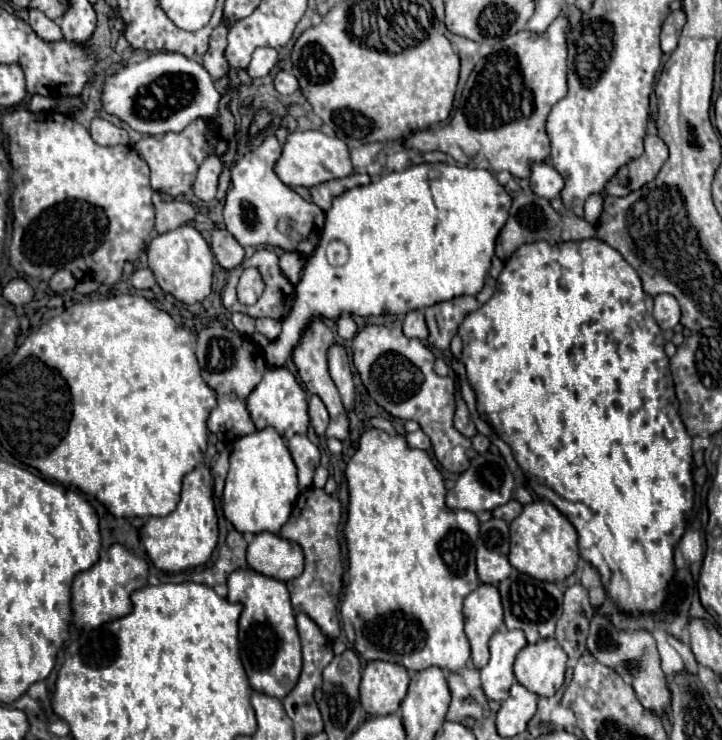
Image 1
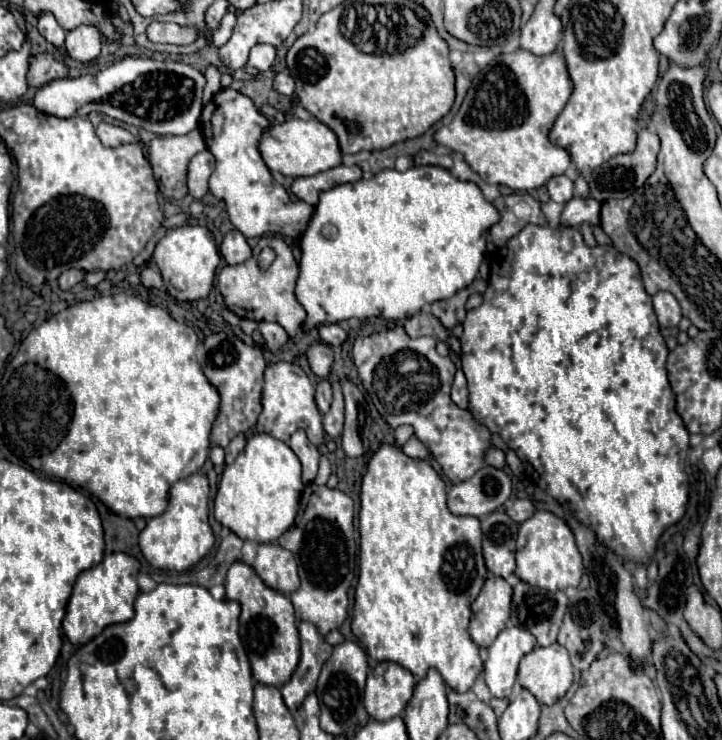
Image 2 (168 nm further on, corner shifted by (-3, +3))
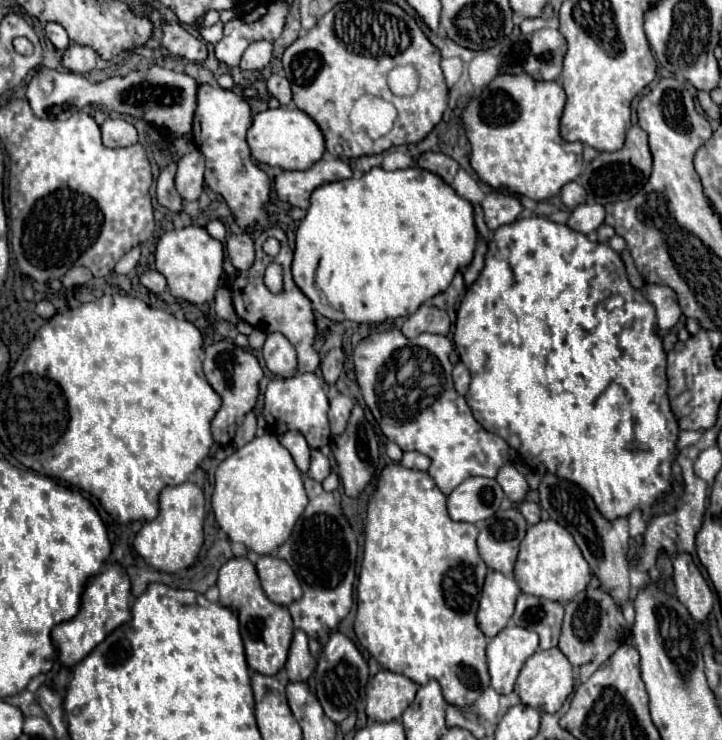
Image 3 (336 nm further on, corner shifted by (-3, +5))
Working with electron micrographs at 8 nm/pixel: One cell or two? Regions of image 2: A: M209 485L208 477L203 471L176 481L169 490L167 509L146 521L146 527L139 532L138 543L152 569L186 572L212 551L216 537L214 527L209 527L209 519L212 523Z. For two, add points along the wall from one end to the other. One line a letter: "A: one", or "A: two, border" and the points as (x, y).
A: one

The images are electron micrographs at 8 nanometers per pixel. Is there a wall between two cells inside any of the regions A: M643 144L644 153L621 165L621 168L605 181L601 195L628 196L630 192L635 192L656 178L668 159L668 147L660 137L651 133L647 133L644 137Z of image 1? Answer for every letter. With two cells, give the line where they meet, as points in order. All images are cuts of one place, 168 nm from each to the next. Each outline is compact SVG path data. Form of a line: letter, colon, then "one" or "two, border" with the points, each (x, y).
A: one

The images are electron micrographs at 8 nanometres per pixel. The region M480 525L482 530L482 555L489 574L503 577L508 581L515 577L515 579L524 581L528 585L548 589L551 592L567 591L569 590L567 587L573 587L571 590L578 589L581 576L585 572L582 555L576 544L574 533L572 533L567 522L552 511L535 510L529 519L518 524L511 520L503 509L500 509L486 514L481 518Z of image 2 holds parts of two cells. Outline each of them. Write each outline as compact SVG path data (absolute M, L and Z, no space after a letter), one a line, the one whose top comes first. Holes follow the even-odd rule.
M500 509L486 514L481 518L480 525L482 555L489 574L511 581L516 569L516 537L519 524Z
M535 510L529 519L519 524L516 537L515 579L551 592L567 591L567 587L573 587L571 590L578 589L584 572L582 555L574 533L564 519L549 510Z

